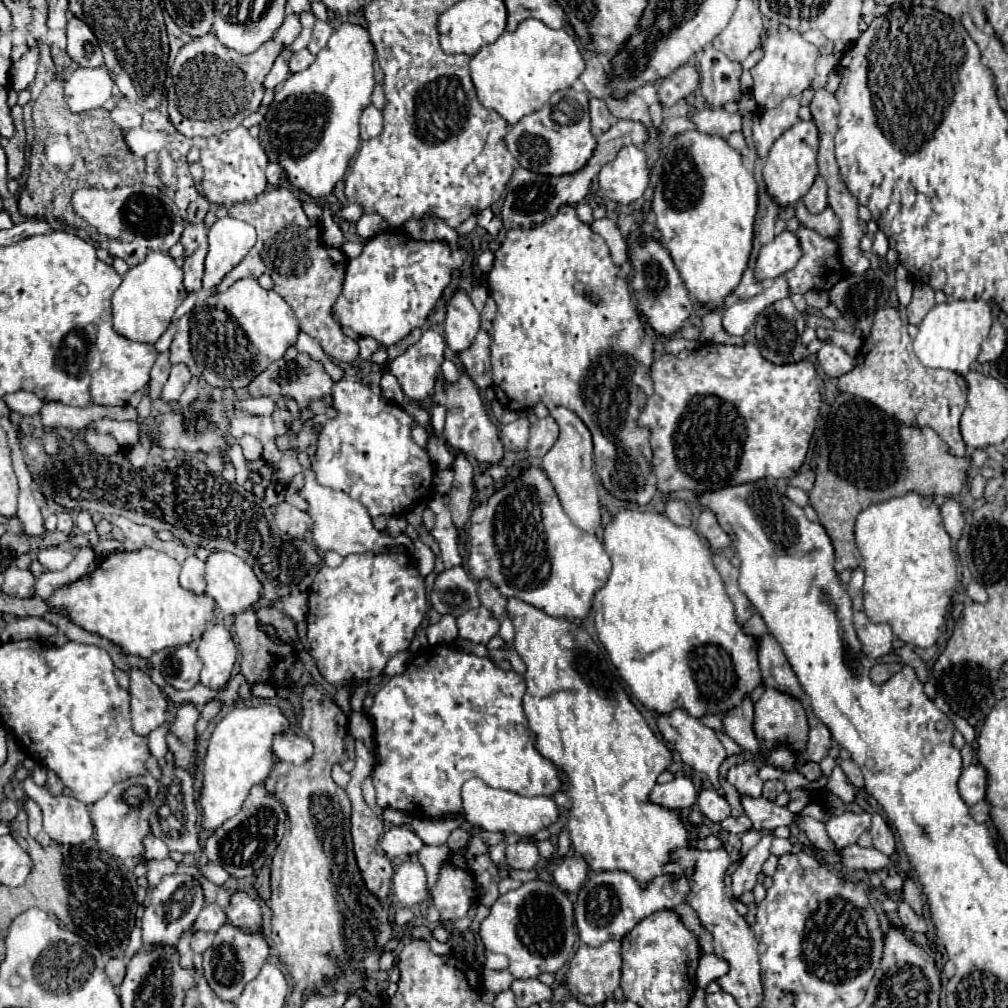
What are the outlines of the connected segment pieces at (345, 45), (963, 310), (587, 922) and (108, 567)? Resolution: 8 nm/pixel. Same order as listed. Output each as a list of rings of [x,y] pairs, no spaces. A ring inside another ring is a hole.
[[[344,23],[340,25],[332,37],[328,39],[326,47],[316,55],[314,63],[300,71],[292,73],[280,89],[274,93],[274,101],[270,103],[264,119],[260,121],[260,145],[268,155],[268,161],[278,163],[286,179],[298,191],[310,195],[312,199],[322,199],[332,193],[334,185],[344,177],[352,155],[360,147],[360,133],[358,133],[358,117],[366,105],[370,105],[370,95],[374,89],[374,45],[370,35],[364,27]]]
[[[952,301],[934,305],[930,313],[920,323],[920,331],[914,337],[914,353],[924,367],[930,369],[948,369],[960,375],[966,375],[970,363],[976,361],[980,345],[984,341],[986,327],[986,307],[988,307],[988,331],[992,325],[992,309],[986,301]]]
[[[600,871],[594,873],[584,887],[578,891],[578,901],[574,905],[574,919],[578,927],[578,935],[586,945],[602,945],[610,939],[622,941],[622,937],[632,931],[632,927],[648,917],[654,911],[674,909],[676,905],[684,903],[690,893],[690,885],[684,875],[658,875],[648,881],[642,889],[636,879],[626,871]]]
[[[142,547],[138,551],[114,551],[110,555],[98,557],[98,565],[90,575],[80,577],[68,585],[58,587],[48,599],[46,605],[54,611],[64,615],[68,621],[76,623],[78,627],[86,629],[88,633],[100,635],[114,645],[120,647],[126,655],[150,657],[166,647],[188,645],[202,637],[206,625],[214,619],[214,601],[208,595],[194,595],[180,587],[176,561],[162,551]]]

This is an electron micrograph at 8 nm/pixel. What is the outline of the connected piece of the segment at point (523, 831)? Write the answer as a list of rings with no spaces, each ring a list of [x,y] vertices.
[[[468,779],[462,785],[462,817],[472,827],[500,831],[504,835],[536,835],[558,819],[558,805],[552,797],[522,797],[512,791],[488,787],[482,779]]]

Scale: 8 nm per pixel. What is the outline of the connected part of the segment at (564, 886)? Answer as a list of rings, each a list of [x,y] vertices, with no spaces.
[[[564,857],[552,875],[562,891],[572,893],[572,891],[578,891],[586,881],[586,871],[588,871],[588,865],[584,859]]]

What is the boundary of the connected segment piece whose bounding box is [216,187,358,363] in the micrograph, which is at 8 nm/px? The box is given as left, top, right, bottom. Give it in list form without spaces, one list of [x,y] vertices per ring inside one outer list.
[[[274,187],[272,191],[262,193],[256,201],[230,207],[228,215],[254,225],[258,241],[250,253],[220,281],[216,293],[226,291],[242,277],[260,277],[262,273],[268,273],[274,281],[274,291],[292,307],[300,329],[314,337],[328,357],[352,363],[358,357],[358,343],[346,337],[330,315],[334,301],[342,293],[346,257],[340,249],[320,243],[320,227],[306,217],[300,201],[292,195],[292,191],[286,187]]]

